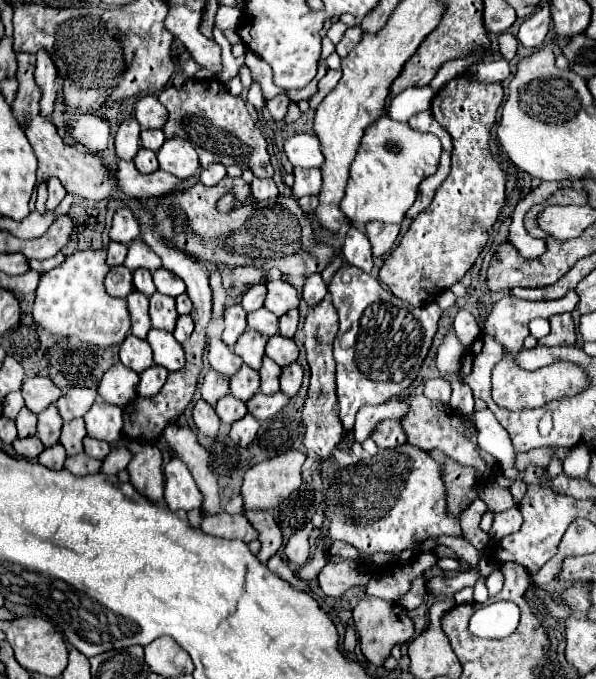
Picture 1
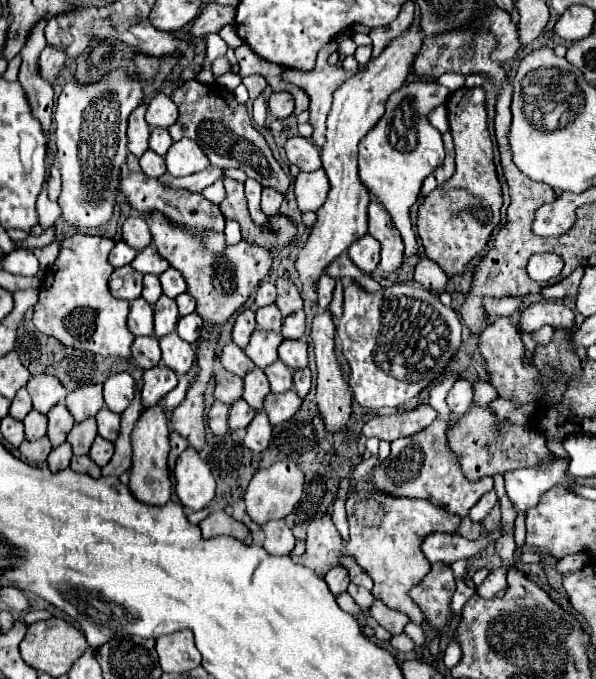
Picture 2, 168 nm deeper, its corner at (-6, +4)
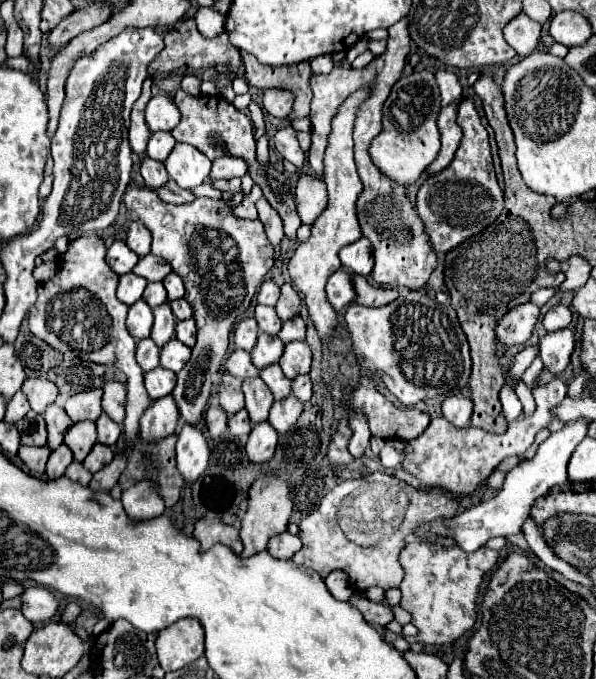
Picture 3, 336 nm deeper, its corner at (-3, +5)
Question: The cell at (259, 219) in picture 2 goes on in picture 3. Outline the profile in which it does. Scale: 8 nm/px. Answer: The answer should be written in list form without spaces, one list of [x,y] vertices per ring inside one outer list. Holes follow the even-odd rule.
[[[128,184],[124,204],[132,220],[142,222],[152,232],[152,254],[172,264],[184,280],[184,298],[192,304],[198,326],[198,342],[192,358],[176,374],[178,382],[172,392],[180,416],[188,424],[198,424],[212,392],[212,374],[226,360],[230,330],[242,320],[260,282],[274,264],[274,250],[268,244],[260,220],[240,220],[224,200],[196,198],[190,204],[174,206],[162,202],[154,190]]]

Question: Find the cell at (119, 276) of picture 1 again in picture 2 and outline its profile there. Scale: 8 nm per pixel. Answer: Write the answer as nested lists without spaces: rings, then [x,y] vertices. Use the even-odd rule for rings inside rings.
[[[125,265],[111,273],[109,289],[111,289],[113,297],[133,301],[135,297],[141,295],[141,287],[143,287],[141,281],[143,281],[143,275],[137,273],[131,265]]]

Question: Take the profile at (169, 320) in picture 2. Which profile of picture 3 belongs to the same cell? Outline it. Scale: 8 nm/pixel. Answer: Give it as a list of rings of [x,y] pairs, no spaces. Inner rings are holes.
[[[168,302],[154,308],[154,326],[152,326],[150,338],[156,342],[156,346],[162,348],[174,336],[174,328],[176,328],[176,318],[174,318]]]

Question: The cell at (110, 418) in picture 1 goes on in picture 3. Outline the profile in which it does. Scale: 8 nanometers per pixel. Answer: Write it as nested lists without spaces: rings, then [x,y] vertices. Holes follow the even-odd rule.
[[[102,414],[96,422],[98,426],[98,442],[106,444],[106,446],[114,446],[118,442],[118,436],[120,436],[120,426],[116,422],[112,422],[106,414]]]

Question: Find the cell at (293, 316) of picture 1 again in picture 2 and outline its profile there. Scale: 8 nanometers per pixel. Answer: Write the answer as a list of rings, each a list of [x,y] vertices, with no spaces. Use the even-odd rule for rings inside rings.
[[[297,311],[289,317],[285,317],[283,327],[281,327],[281,335],[285,339],[299,339],[305,331],[305,311]]]

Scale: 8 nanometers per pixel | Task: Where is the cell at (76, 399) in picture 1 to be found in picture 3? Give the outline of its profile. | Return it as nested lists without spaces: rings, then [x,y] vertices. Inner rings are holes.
[[[102,388],[74,394],[74,396],[66,402],[66,412],[68,412],[68,416],[72,418],[72,422],[82,422],[82,420],[92,420],[92,422],[96,422],[98,416],[102,414],[100,398],[102,398]]]

